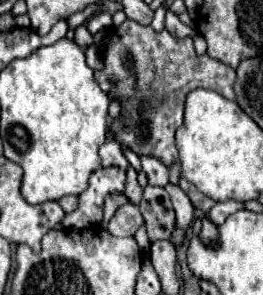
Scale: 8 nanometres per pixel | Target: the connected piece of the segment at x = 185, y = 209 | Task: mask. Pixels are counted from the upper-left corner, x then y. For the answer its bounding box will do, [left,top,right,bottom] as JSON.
[164,182,194,246]

